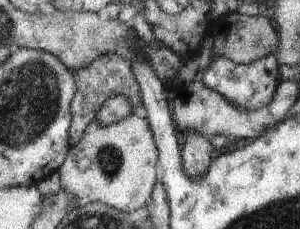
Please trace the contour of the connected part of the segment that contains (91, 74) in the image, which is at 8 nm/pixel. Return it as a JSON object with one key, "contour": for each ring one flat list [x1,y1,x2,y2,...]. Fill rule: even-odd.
{"contour":[[103,54,91,62,89,66,78,70,72,70,75,82,77,82,77,94,72,102,72,126,69,134,71,146,77,146,87,127,93,122,94,114,98,113,103,104,109,98,114,96,125,96,129,106,132,107,132,114,145,118,145,109,143,108,141,97,139,96,139,87,131,69,129,62,117,54]]}

